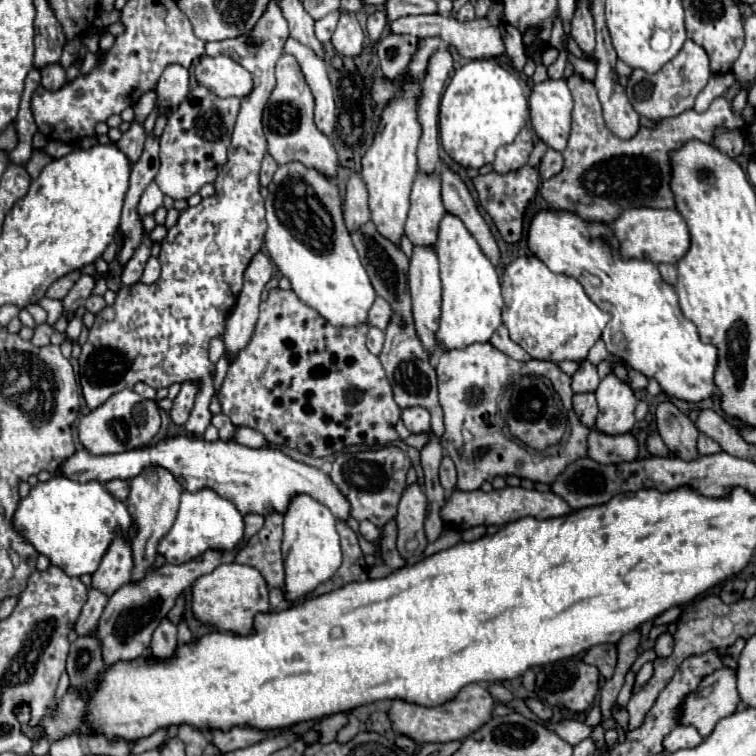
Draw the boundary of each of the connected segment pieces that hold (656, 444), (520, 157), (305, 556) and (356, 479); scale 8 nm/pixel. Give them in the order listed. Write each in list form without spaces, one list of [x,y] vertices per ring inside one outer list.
[[[649,434],[645,446],[647,446],[647,450],[649,450],[653,456],[667,456],[667,454],[669,454],[669,448],[663,444],[663,440],[661,440],[659,434]]]
[[[523,128],[511,144],[497,150],[493,170],[499,172],[499,174],[519,170],[521,166],[527,164],[527,158],[531,154],[531,150],[533,150],[533,132],[529,128]]]
[[[307,494],[293,496],[283,522],[283,560],[285,560],[285,584],[287,584],[287,600],[303,600],[309,592],[313,592],[321,582],[329,580],[337,568],[341,566],[341,546],[339,534],[335,530],[337,518],[333,512]]]
[[[385,446],[379,450],[361,450],[337,454],[329,478],[341,490],[351,506],[351,516],[357,520],[371,520],[377,528],[383,528],[397,514],[397,504],[405,488],[405,474],[411,466],[407,452],[397,446]]]

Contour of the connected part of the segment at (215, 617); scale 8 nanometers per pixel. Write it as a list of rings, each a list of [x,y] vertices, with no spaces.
[[[235,562],[219,564],[219,568],[215,568],[213,572],[195,580],[191,592],[191,610],[199,622],[213,626],[215,630],[223,630],[231,634],[251,634],[255,614],[271,610],[265,578],[259,574],[259,570],[251,566],[243,566]]]

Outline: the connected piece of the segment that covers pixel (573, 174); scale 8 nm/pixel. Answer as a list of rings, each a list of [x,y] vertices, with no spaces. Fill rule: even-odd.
[[[577,74],[567,78],[569,90],[575,100],[573,108],[573,126],[569,144],[563,150],[565,166],[563,170],[545,180],[541,186],[541,196],[549,204],[551,210],[569,210],[575,212],[583,220],[597,220],[597,222],[613,222],[615,212],[635,208],[635,206],[649,206],[649,208],[673,208],[673,192],[669,188],[671,180],[671,166],[669,166],[669,152],[681,148],[689,140],[713,142],[713,130],[717,126],[723,128],[743,128],[743,118],[731,112],[729,102],[721,96],[717,98],[707,112],[685,110],[679,116],[657,120],[655,128],[641,126],[639,132],[629,138],[617,138],[603,122],[601,104],[595,92],[593,82],[583,80]]]

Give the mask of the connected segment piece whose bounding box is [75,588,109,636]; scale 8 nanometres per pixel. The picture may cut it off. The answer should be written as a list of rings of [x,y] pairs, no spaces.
[[[89,588],[89,598],[87,602],[83,604],[83,610],[81,610],[81,616],[75,624],[75,630],[79,636],[85,636],[85,634],[91,634],[91,630],[95,628],[95,624],[99,622],[99,616],[107,604],[109,596],[95,590],[95,588]]]

